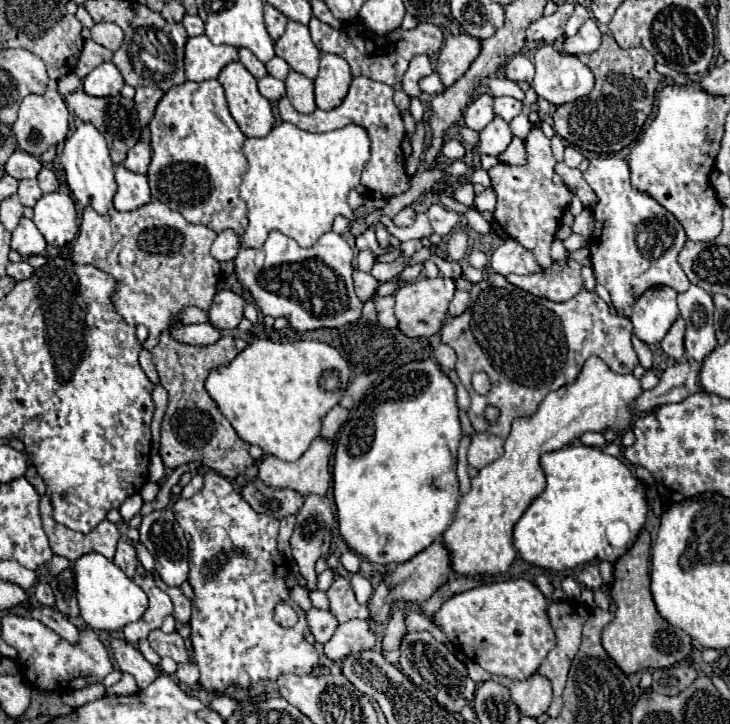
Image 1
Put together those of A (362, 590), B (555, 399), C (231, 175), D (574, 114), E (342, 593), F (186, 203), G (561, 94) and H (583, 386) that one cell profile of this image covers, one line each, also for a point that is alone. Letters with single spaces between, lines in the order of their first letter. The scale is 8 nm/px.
A
B H
C F
D
E
G

